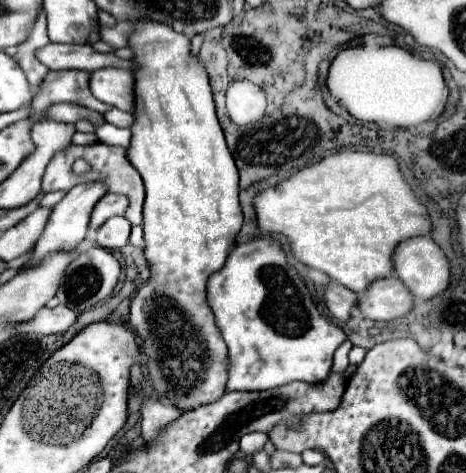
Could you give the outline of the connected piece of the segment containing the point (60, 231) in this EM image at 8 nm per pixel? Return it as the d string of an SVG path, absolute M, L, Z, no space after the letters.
M81 184L81 186L75 186L71 192L67 192L65 198L51 210L51 216L45 224L45 230L43 230L41 238L37 240L37 246L33 250L31 260L27 260L19 268L19 272L25 272L27 268L39 266L45 260L45 256L49 256L53 252L73 252L87 234L89 214L91 214L91 208L95 206L95 200L99 200L99 196L103 196L103 194L105 194L103 184Z

